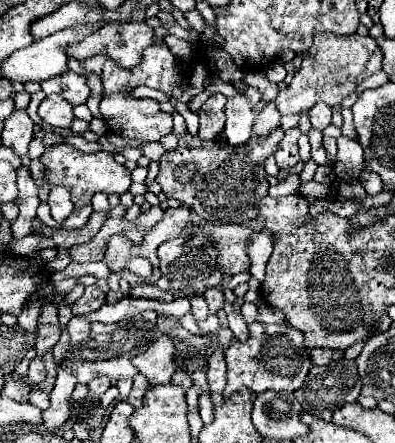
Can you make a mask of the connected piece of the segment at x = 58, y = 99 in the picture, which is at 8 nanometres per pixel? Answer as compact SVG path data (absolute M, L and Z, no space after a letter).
M49 95L39 105L39 117L55 129L69 129L75 119L73 107L61 95Z

